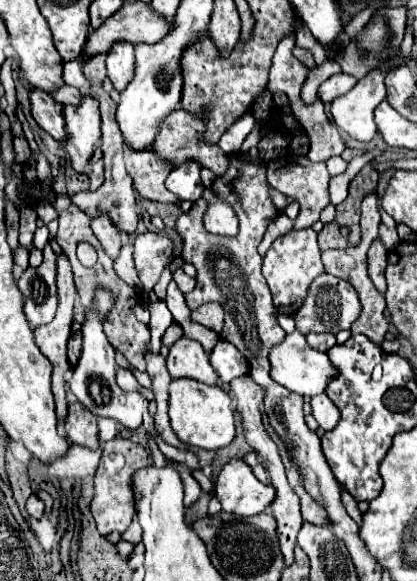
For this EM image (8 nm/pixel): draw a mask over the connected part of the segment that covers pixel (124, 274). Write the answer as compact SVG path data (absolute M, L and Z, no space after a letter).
M126 239L122 243L122 249L120 249L120 255L118 259L114 261L114 271L132 287L140 289L140 281L138 281L138 275L136 275L136 269L134 269L134 261L132 261L132 239Z

